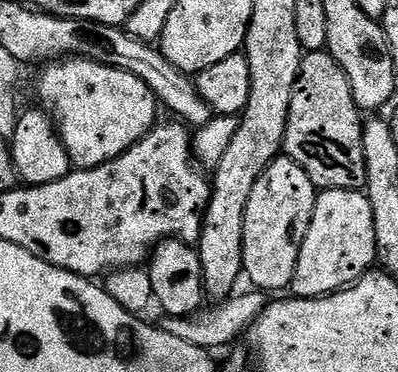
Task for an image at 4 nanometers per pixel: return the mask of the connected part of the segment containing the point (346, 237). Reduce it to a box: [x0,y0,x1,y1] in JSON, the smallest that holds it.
[289,190,377,298]

